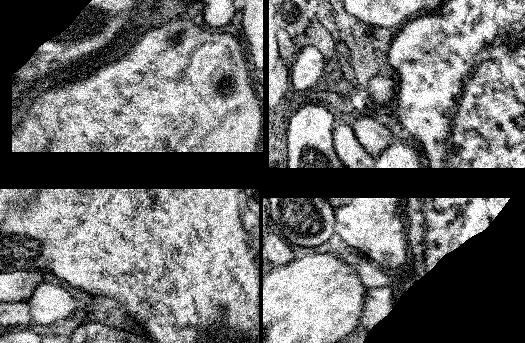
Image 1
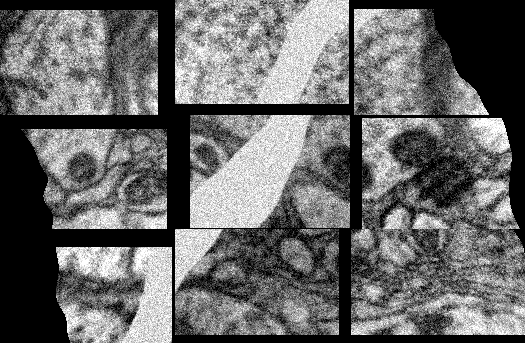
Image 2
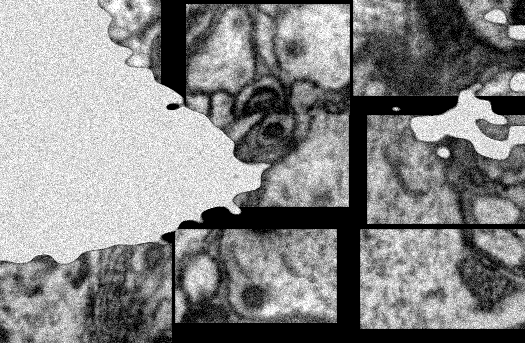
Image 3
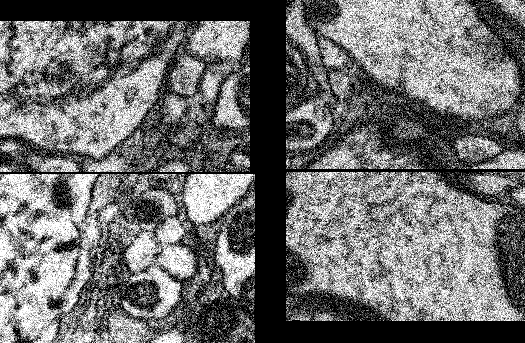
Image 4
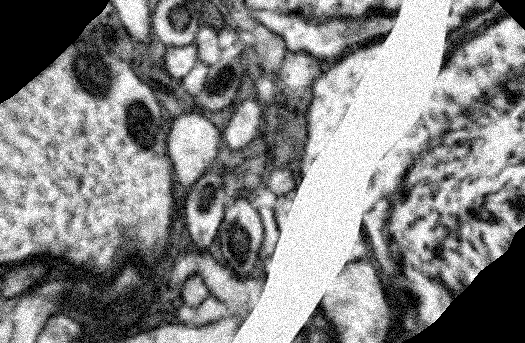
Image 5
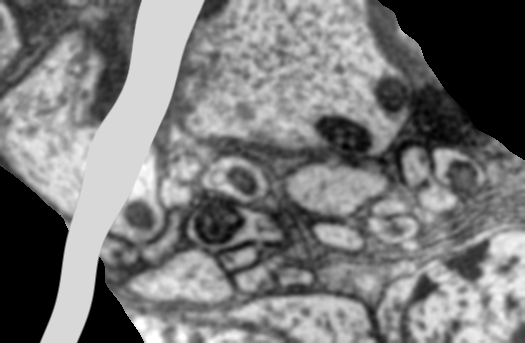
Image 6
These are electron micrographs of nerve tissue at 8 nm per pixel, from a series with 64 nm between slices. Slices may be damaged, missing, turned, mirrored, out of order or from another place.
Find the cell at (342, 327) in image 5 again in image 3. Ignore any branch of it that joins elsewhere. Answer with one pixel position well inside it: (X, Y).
(226, 61)

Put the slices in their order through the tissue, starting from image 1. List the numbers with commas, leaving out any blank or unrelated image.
1, 3, 6, 2, 4, 5

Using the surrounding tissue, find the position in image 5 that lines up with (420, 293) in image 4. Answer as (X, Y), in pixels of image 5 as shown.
(5, 151)

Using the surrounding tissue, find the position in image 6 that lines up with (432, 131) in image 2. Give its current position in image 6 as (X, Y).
(399, 71)

